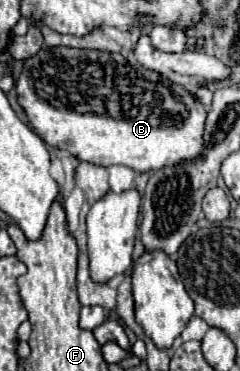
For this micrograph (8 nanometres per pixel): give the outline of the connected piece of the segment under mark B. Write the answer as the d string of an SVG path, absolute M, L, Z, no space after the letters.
M56 46L42 48L36 56L24 60L24 68L16 80L16 92L34 132L42 136L46 144L68 150L76 158L96 166L124 164L136 172L154 172L206 156L204 120L208 110L182 86L164 82L166 80L158 78L152 70L144 70L138 64L130 66L120 54Z

